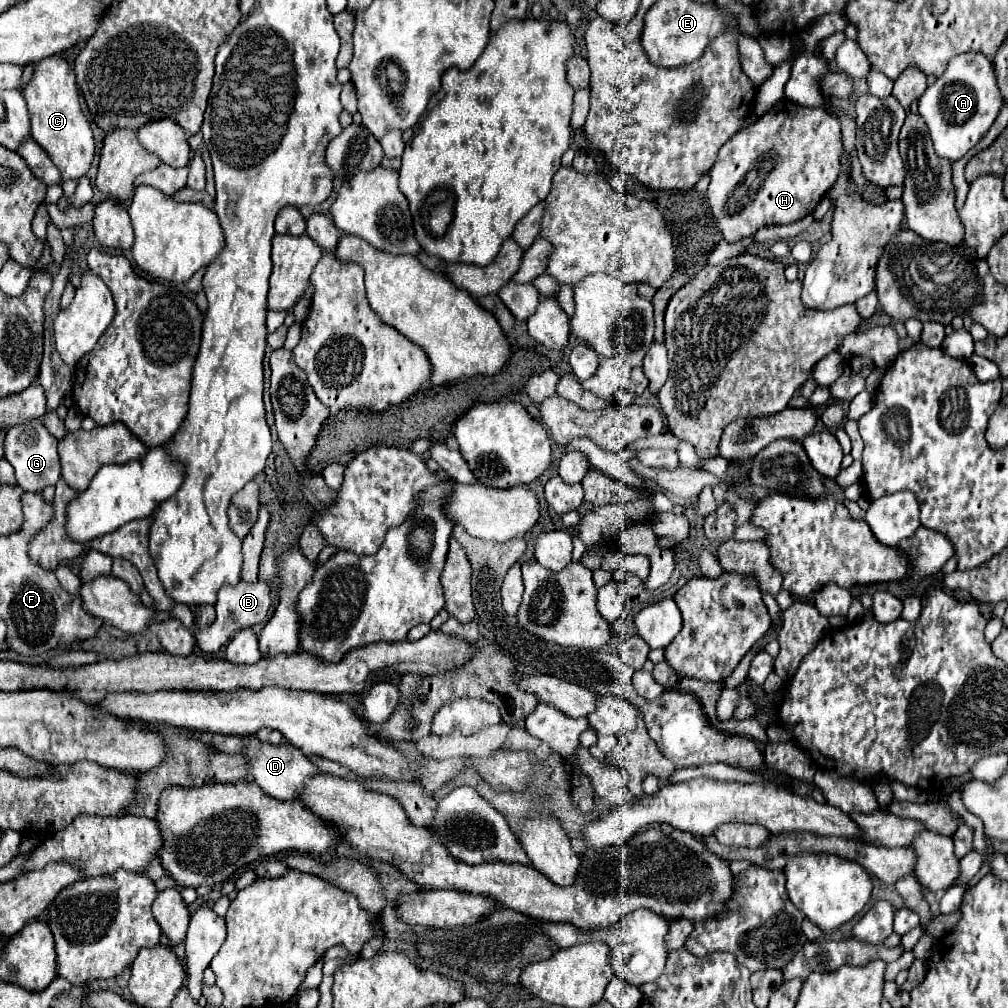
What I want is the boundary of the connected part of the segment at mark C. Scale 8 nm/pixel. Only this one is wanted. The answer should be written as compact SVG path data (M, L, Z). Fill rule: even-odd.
M59 56L43 58L35 64L35 74L31 82L23 88L23 98L27 102L31 118L31 138L47 152L51 162L59 168L61 184L85 176L95 156L95 144L89 120L85 118L79 104L75 72L71 70L71 66Z

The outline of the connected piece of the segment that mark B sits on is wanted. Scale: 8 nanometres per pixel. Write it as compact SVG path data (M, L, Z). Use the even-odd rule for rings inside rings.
M239 580L235 586L223 586L219 590L219 600L217 600L217 620L215 620L215 624L211 624L211 628L203 628L203 630L195 628L191 610L185 604L175 604L171 608L171 616L175 620L181 620L185 626L189 626L195 632L197 646L203 652L217 652L223 644L227 644L231 640L231 636L235 632L239 632L243 628L251 628L255 624L261 624L267 618L269 606L271 606L271 596L269 594L271 594L271 588L265 582L245 582L245 580Z

